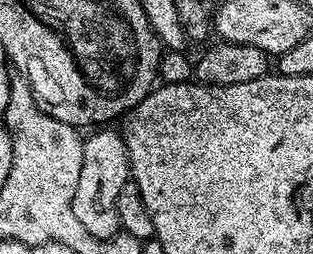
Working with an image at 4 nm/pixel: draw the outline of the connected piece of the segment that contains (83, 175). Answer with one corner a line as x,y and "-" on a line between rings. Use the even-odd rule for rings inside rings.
97,128
93,134
83,141
83,168
79,172
79,184
75,184
75,216
87,232
96,238
114,238
122,233
119,224
119,191
123,184
131,181
129,172
129,157
125,147
125,139
120,133
117,134
113,128

